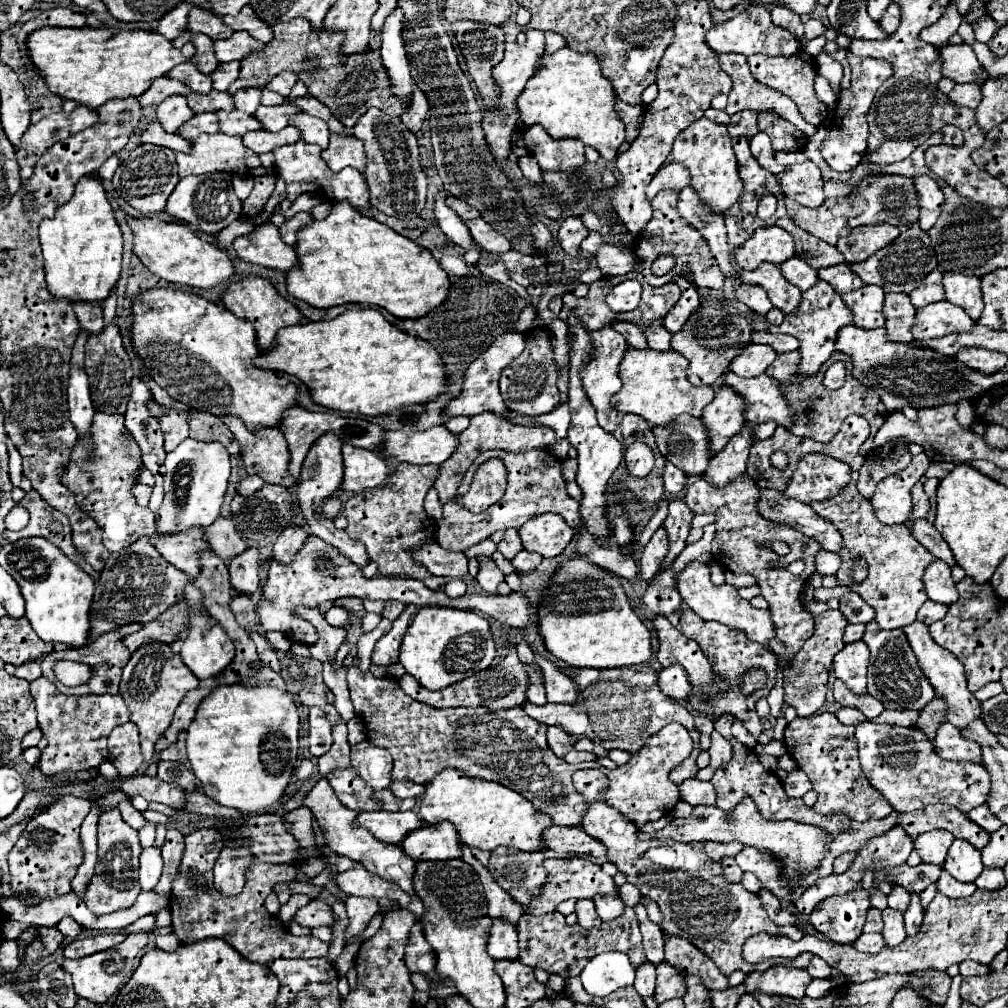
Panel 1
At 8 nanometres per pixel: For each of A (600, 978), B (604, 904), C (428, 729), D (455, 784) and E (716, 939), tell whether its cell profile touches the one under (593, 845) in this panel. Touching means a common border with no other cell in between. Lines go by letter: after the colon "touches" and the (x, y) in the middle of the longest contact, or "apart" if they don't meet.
A: apart
B: apart
C: touches (567, 825)
D: touches (543, 836)
E: touches (596, 838)

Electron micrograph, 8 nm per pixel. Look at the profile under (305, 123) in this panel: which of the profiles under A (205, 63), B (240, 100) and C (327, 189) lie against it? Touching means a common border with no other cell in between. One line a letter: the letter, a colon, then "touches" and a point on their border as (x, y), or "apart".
A: apart
B: apart
C: touches (311, 143)

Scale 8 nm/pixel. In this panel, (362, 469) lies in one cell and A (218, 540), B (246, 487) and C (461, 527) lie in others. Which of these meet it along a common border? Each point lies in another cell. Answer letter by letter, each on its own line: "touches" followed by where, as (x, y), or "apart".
A: apart
B: apart
C: apart

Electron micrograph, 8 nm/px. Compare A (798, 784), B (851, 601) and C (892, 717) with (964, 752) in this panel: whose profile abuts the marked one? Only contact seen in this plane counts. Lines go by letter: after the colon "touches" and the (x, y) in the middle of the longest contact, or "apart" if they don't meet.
A: apart
B: apart
C: apart

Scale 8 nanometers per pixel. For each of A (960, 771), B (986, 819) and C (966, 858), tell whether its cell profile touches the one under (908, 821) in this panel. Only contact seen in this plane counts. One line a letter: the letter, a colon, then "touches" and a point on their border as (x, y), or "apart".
A: touches (933, 804)
B: touches (978, 825)
C: touches (969, 843)

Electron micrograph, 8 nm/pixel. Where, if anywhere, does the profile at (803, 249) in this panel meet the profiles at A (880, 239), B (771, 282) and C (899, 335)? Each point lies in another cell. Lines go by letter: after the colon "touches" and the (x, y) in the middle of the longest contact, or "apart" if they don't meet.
A: touches (840, 252)
B: apart
C: apart

